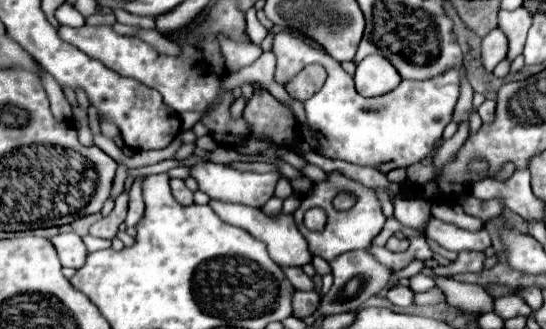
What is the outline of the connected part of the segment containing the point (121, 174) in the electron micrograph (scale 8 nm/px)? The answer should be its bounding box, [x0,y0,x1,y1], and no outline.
[110,163,127,200]

